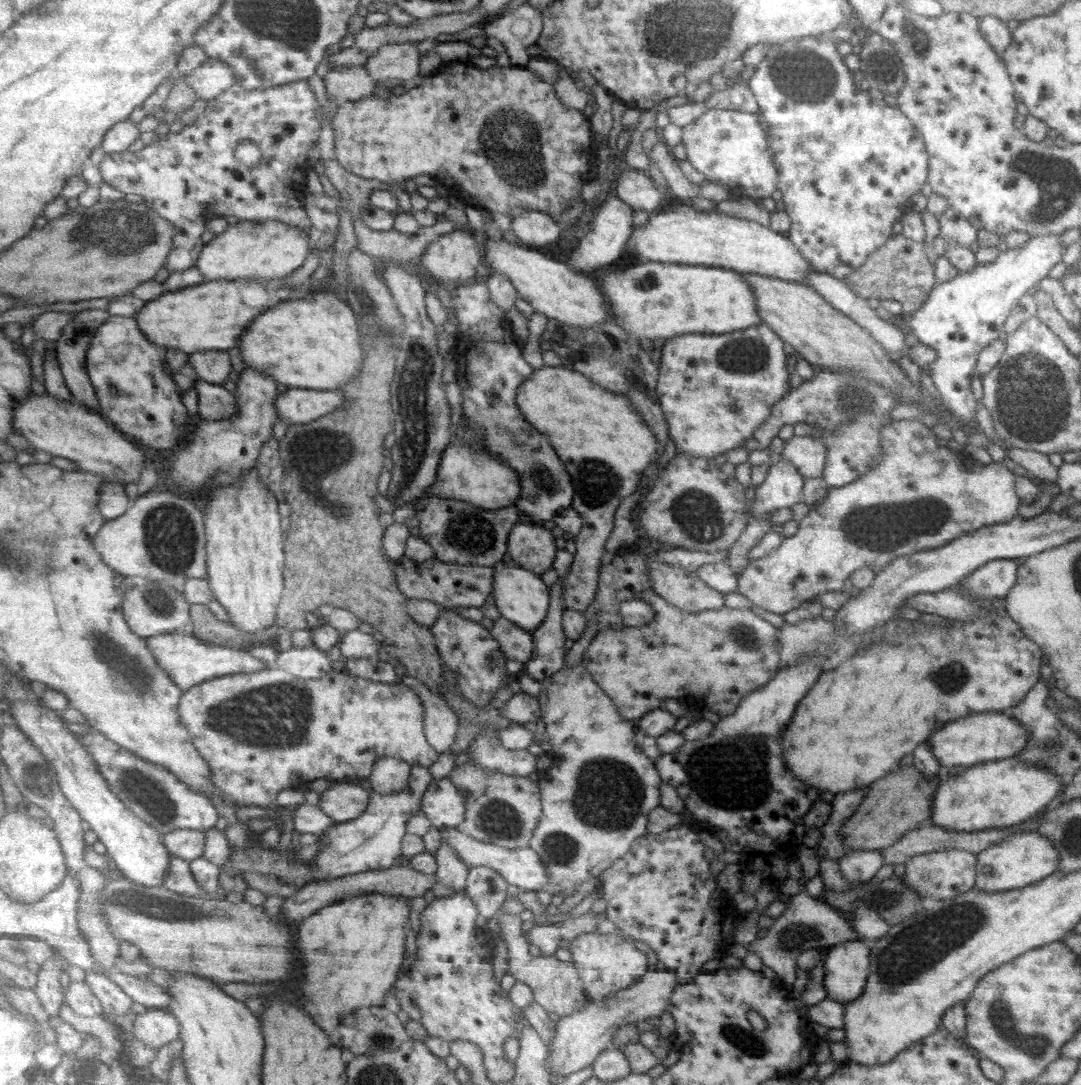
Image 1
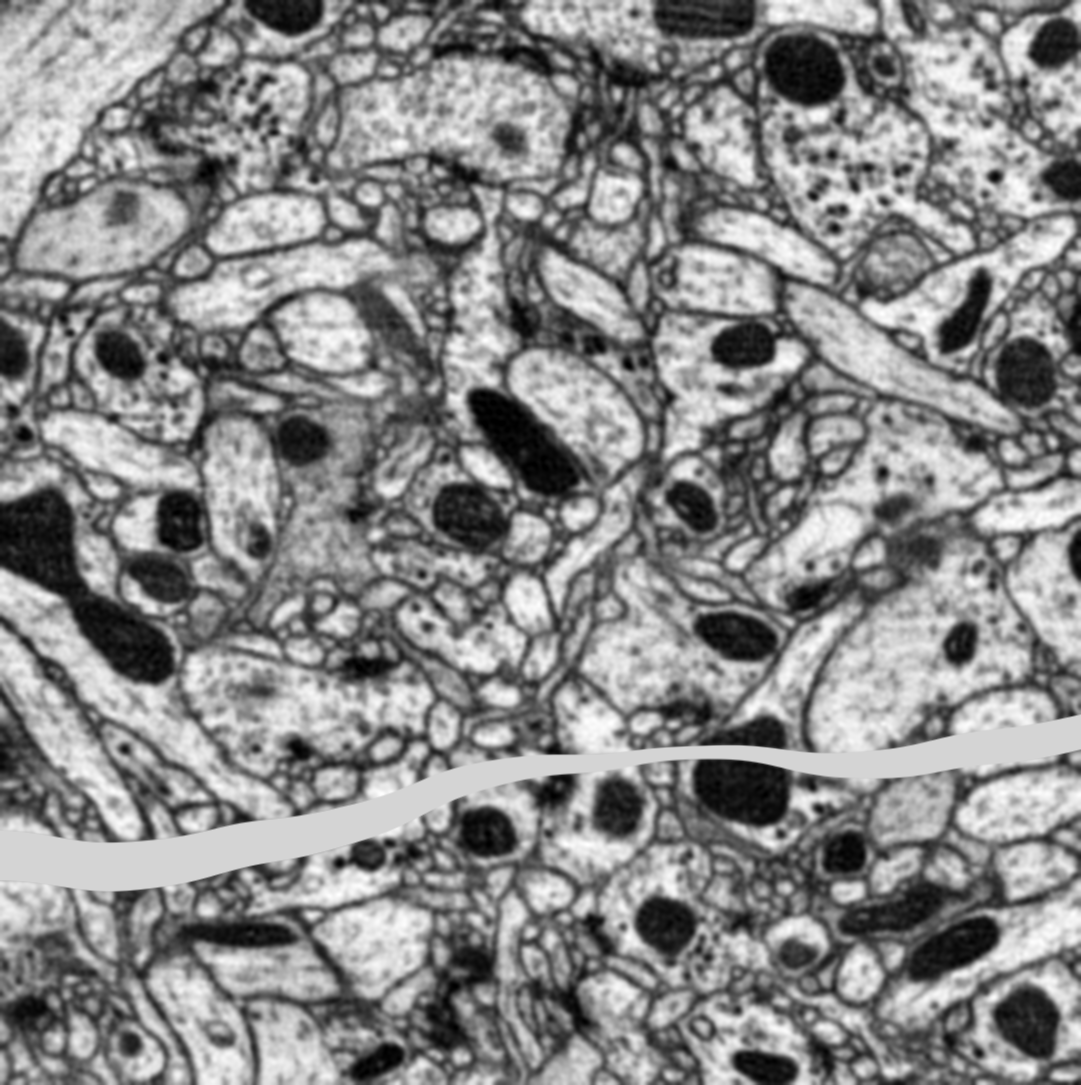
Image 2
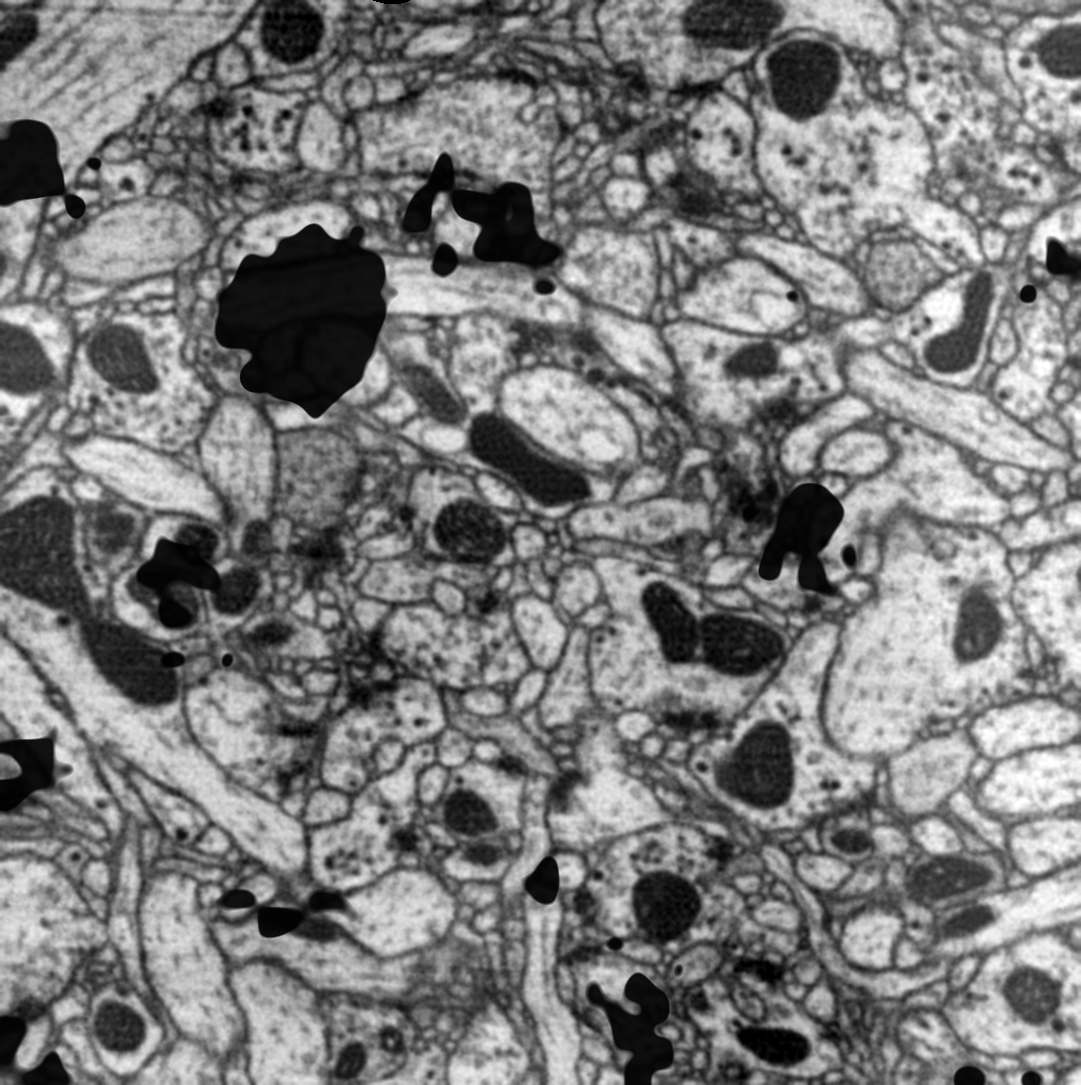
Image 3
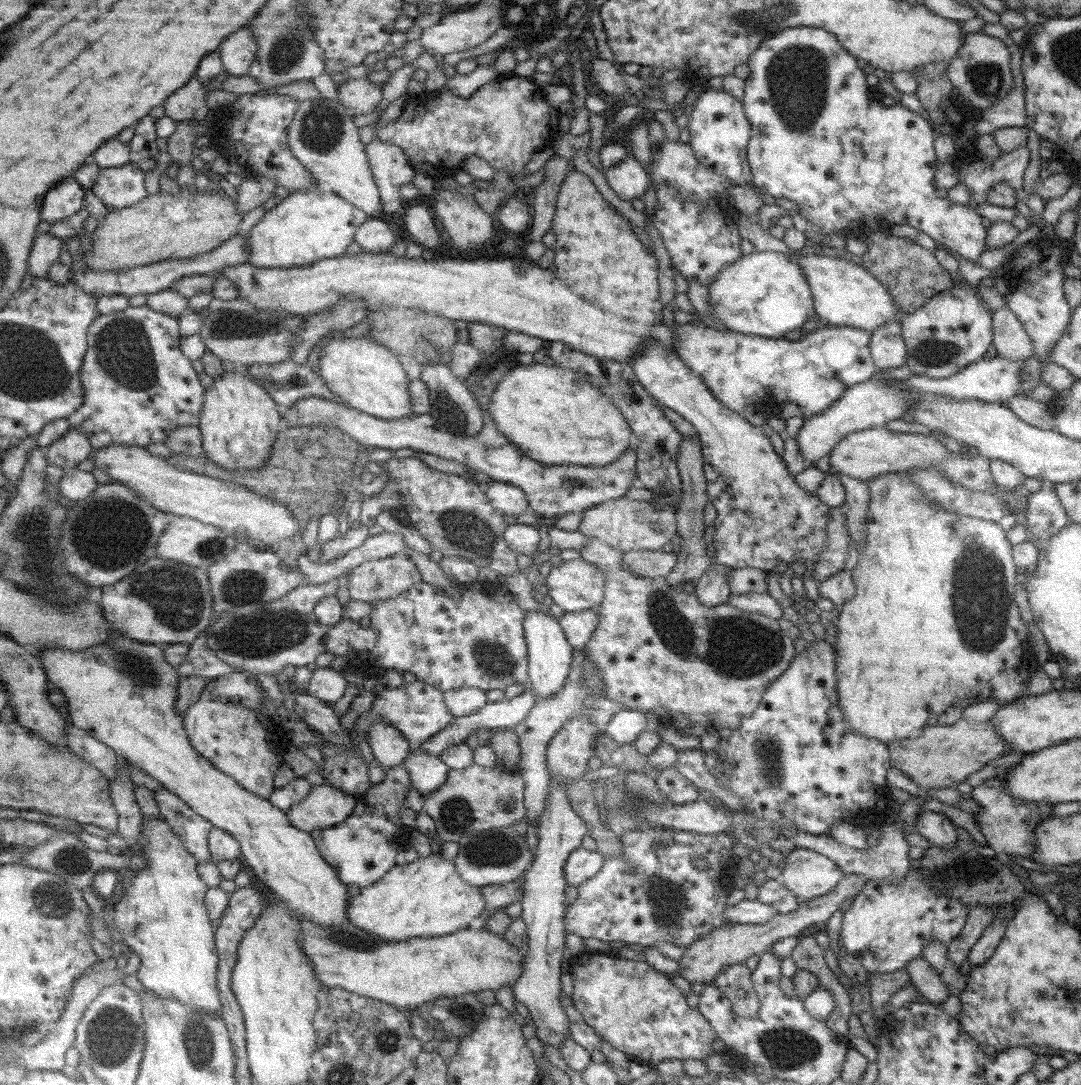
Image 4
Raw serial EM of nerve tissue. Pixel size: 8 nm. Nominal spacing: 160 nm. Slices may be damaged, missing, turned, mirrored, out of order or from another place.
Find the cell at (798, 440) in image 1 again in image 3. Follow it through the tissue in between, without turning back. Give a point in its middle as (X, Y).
(857, 453)

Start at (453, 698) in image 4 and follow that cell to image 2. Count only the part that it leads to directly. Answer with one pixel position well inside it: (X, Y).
(498, 692)

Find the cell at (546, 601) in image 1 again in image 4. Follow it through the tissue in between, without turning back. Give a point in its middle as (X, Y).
(551, 657)

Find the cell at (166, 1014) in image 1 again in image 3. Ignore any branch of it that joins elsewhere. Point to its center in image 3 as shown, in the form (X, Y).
(126, 1034)

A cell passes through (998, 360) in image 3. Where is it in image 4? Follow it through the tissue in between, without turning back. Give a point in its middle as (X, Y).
(1009, 341)

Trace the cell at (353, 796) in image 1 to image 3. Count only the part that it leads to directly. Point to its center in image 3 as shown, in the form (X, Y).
(326, 806)

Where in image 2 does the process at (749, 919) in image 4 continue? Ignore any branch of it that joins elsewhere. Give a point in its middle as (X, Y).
(798, 945)

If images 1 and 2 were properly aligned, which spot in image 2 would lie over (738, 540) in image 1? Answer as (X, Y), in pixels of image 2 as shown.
(737, 533)

